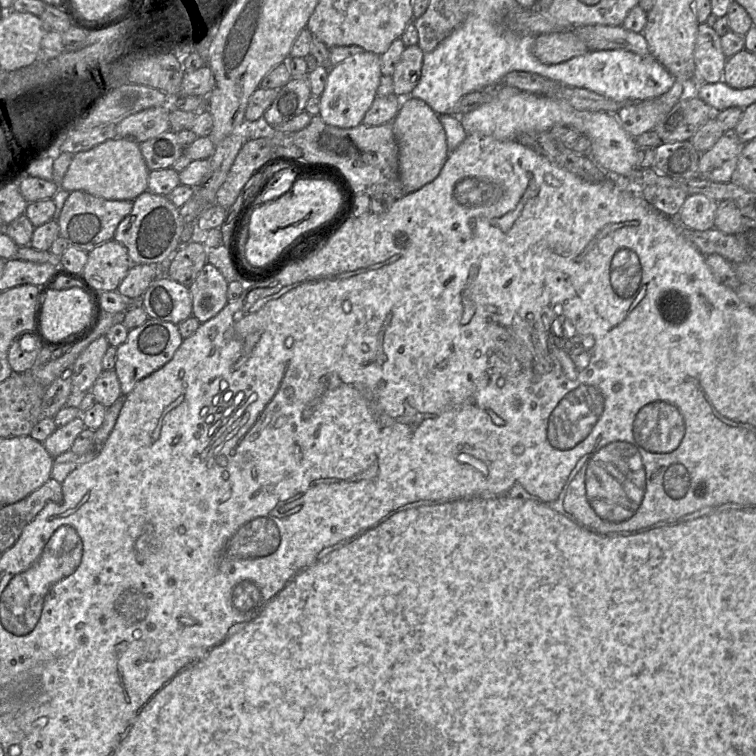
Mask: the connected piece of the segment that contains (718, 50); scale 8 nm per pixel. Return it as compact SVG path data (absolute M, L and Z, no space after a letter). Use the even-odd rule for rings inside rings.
M700 23L694 48L696 76L702 83L717 83L723 80L726 60L721 47L721 37L706 23Z

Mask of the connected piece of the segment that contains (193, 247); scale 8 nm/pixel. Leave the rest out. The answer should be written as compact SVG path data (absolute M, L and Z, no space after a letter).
M193 241L181 245L167 262L166 275L189 287L207 263L207 249Z

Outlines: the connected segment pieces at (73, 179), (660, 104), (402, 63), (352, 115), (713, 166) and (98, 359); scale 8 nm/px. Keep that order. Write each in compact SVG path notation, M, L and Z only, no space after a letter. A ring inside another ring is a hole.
M115 138L74 154L60 188L68 192L84 191L106 200L134 201L148 191L149 172L139 144Z
M675 79L673 86L665 94L636 103L628 103L615 115L621 127L635 139L642 133L653 130L657 123L681 100L682 92L683 82Z
M417 44L404 49L391 76L393 79L393 93L395 95L400 98L410 96L411 91L418 84L423 57L424 53Z
M362 51L331 66L324 91L319 97L319 116L326 124L338 128L358 126L377 95L381 76L380 55L368 51Z
M725 133L711 149L701 153L697 178L719 183L730 182L745 144L733 133Z
M105 335L91 342L70 369L71 394L89 392L103 371L102 359L110 344Z

